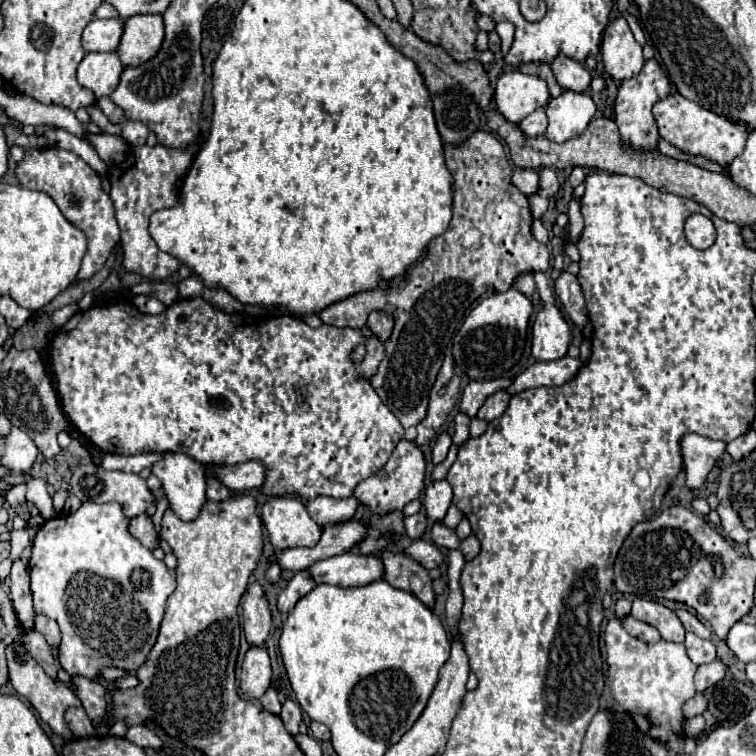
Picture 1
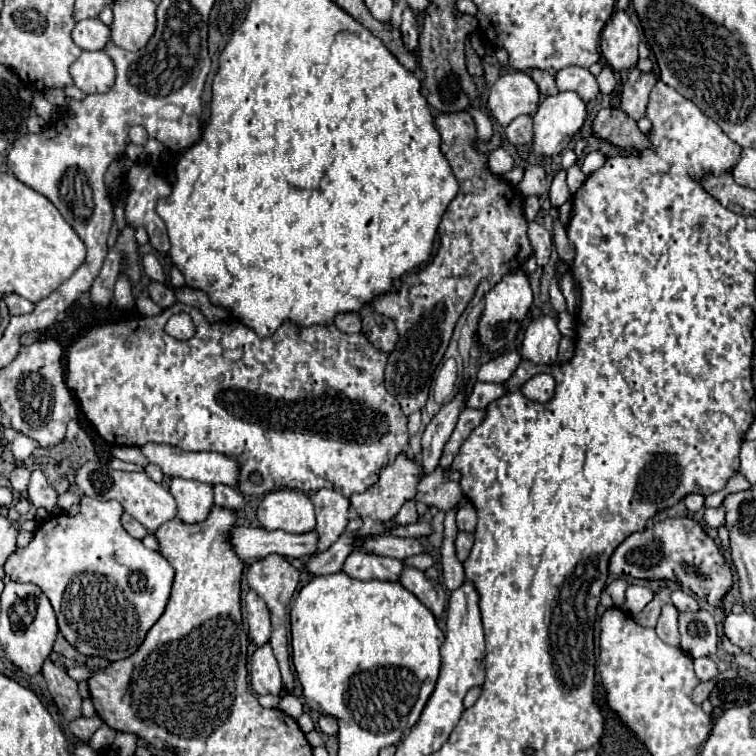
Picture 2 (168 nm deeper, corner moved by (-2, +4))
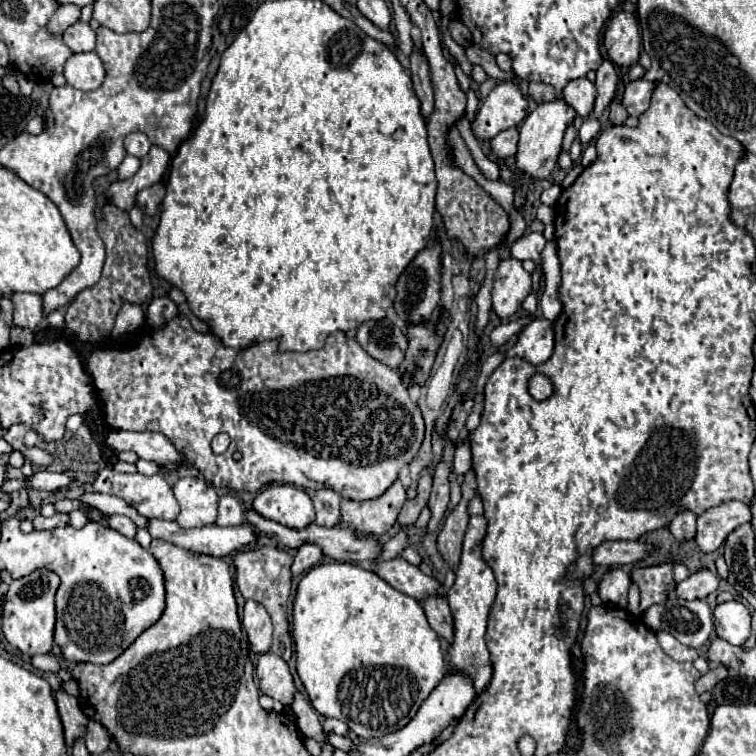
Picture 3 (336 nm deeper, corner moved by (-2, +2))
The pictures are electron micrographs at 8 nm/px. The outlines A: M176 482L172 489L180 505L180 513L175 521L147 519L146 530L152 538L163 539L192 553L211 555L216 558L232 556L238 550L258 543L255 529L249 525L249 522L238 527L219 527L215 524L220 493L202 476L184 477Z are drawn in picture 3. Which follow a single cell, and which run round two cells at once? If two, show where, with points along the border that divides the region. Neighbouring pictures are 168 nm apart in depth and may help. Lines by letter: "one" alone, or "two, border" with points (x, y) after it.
A: two, border (174, 521), (182, 528), (195, 528), (205, 524), (214, 524)

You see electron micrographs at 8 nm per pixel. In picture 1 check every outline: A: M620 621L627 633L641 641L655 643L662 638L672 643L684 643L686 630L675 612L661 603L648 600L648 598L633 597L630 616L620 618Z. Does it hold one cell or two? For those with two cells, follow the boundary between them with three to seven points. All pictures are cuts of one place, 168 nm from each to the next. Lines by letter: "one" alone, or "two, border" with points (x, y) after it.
A: two, border (630, 616), (652, 624), (662, 637)

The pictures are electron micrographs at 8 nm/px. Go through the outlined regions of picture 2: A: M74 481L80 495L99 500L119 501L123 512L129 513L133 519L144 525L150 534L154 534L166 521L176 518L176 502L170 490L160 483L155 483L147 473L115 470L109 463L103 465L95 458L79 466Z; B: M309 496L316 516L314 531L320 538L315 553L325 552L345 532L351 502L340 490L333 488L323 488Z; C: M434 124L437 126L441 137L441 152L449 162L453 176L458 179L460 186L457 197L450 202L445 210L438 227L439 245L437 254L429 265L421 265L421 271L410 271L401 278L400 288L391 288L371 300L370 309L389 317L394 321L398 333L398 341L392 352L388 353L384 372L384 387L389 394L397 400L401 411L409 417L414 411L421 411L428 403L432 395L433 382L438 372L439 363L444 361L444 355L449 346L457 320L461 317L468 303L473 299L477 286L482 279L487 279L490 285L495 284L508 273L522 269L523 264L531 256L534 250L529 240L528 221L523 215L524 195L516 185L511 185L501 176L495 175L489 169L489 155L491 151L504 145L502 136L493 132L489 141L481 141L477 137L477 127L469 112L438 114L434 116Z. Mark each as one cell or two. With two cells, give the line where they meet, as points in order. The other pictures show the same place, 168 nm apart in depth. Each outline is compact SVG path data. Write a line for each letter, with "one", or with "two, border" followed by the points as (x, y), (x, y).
A: one
B: one
C: one

